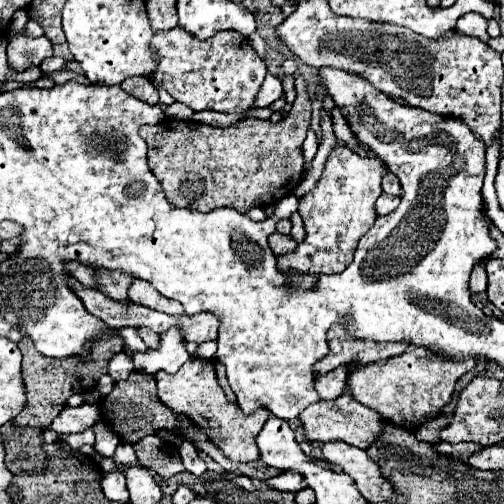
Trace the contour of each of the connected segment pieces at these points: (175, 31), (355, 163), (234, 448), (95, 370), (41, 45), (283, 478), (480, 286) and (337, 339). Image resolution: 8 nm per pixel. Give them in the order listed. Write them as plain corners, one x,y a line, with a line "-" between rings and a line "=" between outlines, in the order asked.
176,26
172,30
154,34
152,46
160,54
160,66
152,74
152,82
154,86
166,88
176,102
182,102
196,112
248,112
254,106
256,94
266,76
266,64
252,50
246,36
224,30
216,32
208,40
196,40
=
346,146
334,148
326,160
318,186
300,198
298,212
304,220
306,238
302,244
298,244
294,252
278,256
278,268
302,272
304,278
294,280
302,288
312,288
316,284
316,276
320,274
344,272
346,266
352,262
358,240
378,218
374,202
382,192
380,182
386,172
388,168
384,168
384,162
380,162
376,156
360,158
=
190,358
186,364
176,374
168,374
164,370
154,374
156,378
156,388
158,388
158,398
164,406
168,406
174,412
180,412
188,416
200,430
206,432
208,438
214,440
214,444
224,452
224,456
232,462
252,462
258,460
260,452
256,448
256,434
262,430
264,422
268,420
270,412
260,408
252,416
244,416
236,404
230,404
216,382
214,366
212,360
202,360
202,358
=
24,336
18,342
18,348
22,352
22,376
24,376
24,390
26,390
26,396
28,396
28,404
24,406
24,410
12,422
18,424
18,426
48,428
52,424
52,420
62,412
62,406
66,404
66,400
72,396
74,378
80,380
82,390
92,388
98,382
98,378
108,372
106,370
108,358
122,350
122,340
118,336
108,336
104,340
98,340
92,346
92,356
88,360
82,360
78,356
70,356
70,358
64,358
64,360
46,358
40,352
36,352
36,348
34,348
34,344
28,336
=
12,26
8,30
8,62
14,70
26,70
30,66
40,66
40,62
52,56
52,44
46,36
30,38
24,36
22,26
=
294,470
283,471
281,474
270,478
270,480
266,480
266,484
270,488
293,493
309,487
306,479
=
478,262
470,275
470,294
480,294
486,290
486,268
484,262
=
334,326
328,330
328,356
318,360
312,366
314,376
326,374
340,364
348,366
366,366
372,362
388,360
390,356
398,356
408,348
408,344
394,344
394,342
362,342
354,340
344,328

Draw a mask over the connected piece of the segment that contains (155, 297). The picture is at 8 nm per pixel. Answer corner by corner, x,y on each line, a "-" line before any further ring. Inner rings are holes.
134,280
134,282
132,282
132,288
128,288
128,300
134,302
134,304
148,306
148,308
158,310
158,312
172,314
172,316
184,314
184,308
180,306
180,302
170,300
170,298
164,298
164,296
162,296
158,290
154,290
154,286
148,284
146,280

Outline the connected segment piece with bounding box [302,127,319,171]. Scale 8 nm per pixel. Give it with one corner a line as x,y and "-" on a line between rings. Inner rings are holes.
309,127
307,131
306,139
304,140
304,143
302,145
302,152
303,152
304,160
306,162
305,171
308,170
308,168
310,168
310,164
317,153
318,146
319,143
316,134
314,130
312,130
312,128

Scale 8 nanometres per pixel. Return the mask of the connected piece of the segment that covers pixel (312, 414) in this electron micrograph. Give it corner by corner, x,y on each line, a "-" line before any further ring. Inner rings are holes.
344,392
340,398
336,398
332,402
322,400
322,402
316,402
312,406
308,406
298,418
304,426
306,440
312,440
312,442
344,440
344,442
348,442
356,448
362,448
362,450
366,450
372,444
372,440
376,440
376,436
386,426
386,422
374,410
358,404
348,392

